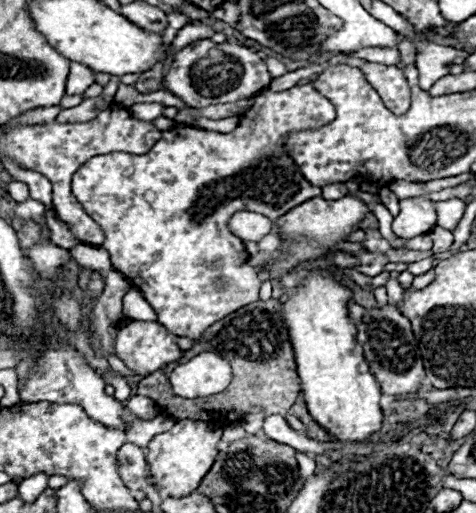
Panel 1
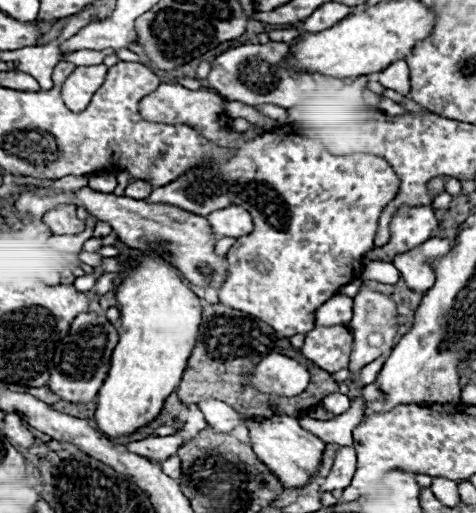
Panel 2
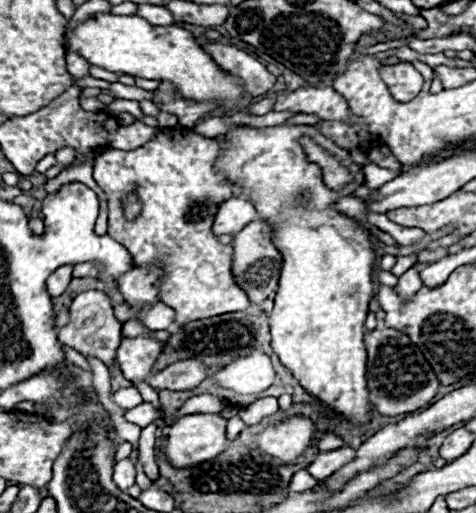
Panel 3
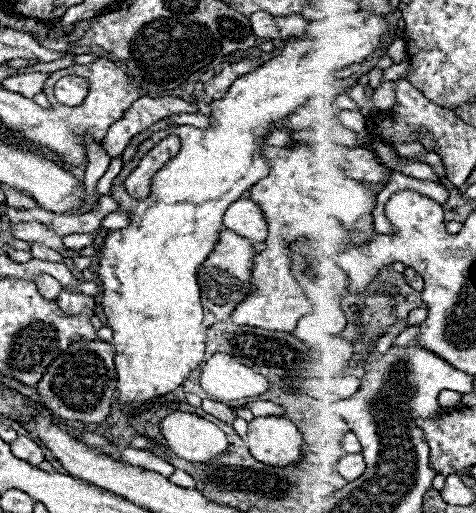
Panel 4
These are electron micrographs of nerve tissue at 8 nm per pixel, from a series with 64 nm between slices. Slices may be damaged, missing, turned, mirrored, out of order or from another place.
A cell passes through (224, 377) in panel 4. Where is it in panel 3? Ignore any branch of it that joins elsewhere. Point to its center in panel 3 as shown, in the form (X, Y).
(251, 374)

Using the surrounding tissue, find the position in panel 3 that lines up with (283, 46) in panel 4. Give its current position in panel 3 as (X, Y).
(194, 36)

